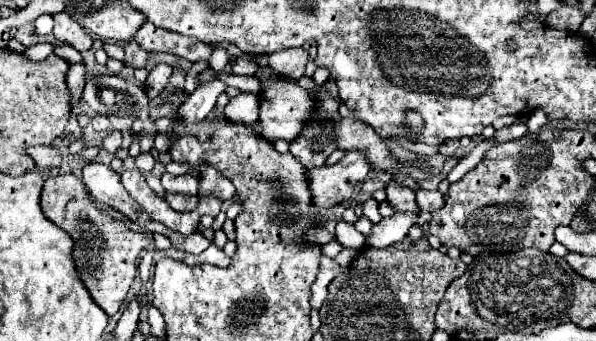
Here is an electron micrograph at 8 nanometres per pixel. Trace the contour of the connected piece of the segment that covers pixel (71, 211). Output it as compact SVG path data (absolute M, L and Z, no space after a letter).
M57 174L45 180L41 192L41 210L53 224L63 228L73 238L73 262L81 282L89 290L93 302L103 308L107 316L113 316L127 298L129 286L137 274L135 260L139 252L151 244L153 236L145 232L133 232L121 220L111 218L109 210L97 208L87 186L75 174Z

